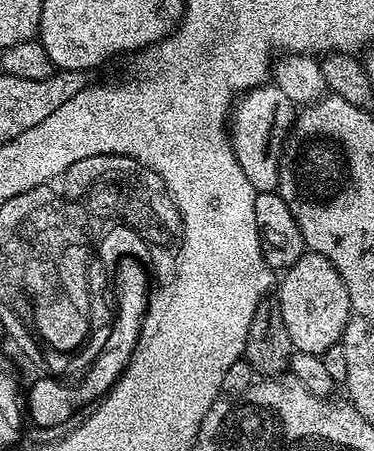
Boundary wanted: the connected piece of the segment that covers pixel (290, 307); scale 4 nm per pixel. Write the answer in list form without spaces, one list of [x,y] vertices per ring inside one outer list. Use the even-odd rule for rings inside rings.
[[[310,250],[304,251],[303,256],[282,273],[277,292],[278,288],[281,318],[285,318],[285,330],[289,330],[294,351],[322,356],[329,346],[342,341],[351,313],[349,290],[345,290],[345,282],[329,258]]]

